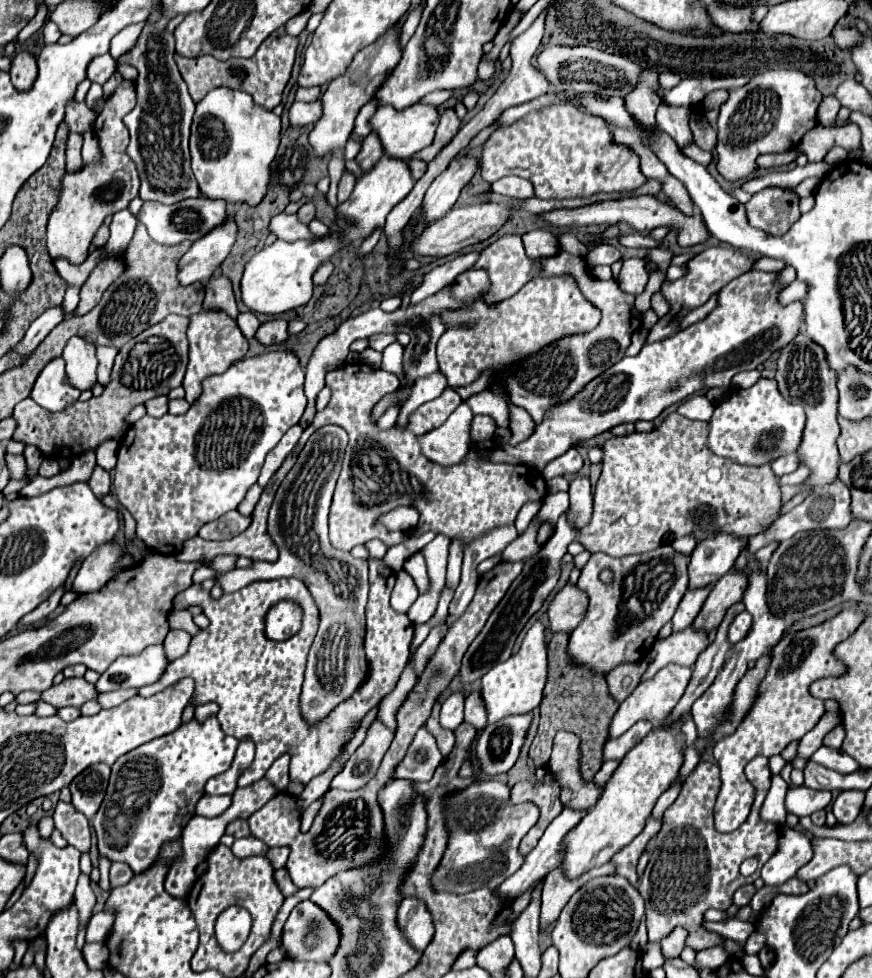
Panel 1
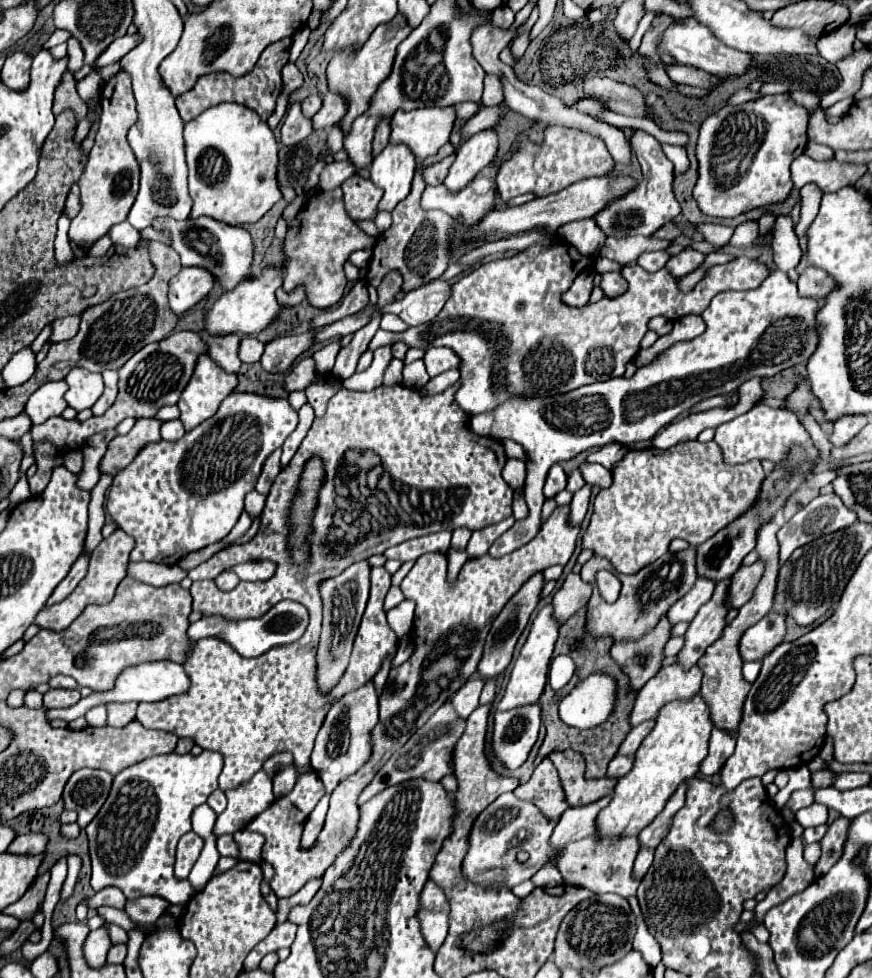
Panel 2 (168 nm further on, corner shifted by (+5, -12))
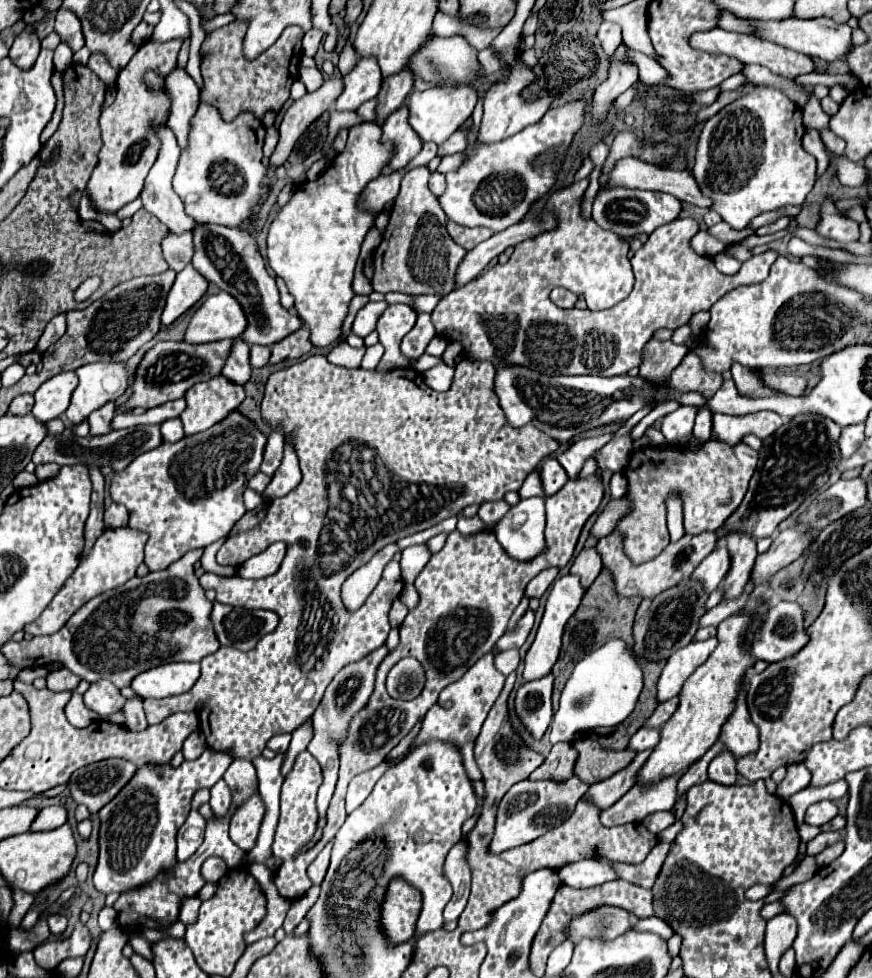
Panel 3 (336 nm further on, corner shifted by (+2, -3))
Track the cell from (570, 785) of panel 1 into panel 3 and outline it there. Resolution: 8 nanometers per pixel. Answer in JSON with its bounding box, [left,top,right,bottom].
[574,739,636,783]

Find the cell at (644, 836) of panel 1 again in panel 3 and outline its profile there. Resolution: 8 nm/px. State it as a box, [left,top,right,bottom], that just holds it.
[678,743,726,795]

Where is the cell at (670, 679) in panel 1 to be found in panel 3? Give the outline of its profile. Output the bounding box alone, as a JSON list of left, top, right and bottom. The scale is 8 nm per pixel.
[658,637,716,701]

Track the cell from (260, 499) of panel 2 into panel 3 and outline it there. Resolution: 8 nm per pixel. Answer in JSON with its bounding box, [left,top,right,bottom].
[248,471,270,493]

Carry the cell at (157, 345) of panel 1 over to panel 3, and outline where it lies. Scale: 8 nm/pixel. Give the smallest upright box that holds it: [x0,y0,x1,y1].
[120,339,234,411]

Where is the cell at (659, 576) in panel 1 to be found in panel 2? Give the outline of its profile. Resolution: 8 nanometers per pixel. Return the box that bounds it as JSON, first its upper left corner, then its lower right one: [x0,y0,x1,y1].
[581,548,697,642]

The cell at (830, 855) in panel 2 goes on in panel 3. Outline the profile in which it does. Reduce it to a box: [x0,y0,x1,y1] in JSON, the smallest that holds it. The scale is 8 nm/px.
[806,831,842,855]

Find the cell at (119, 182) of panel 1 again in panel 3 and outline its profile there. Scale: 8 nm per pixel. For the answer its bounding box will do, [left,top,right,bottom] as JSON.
[86,39,182,213]

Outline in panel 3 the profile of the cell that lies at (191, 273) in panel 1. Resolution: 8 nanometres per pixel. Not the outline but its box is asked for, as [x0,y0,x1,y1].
[162,267,208,327]

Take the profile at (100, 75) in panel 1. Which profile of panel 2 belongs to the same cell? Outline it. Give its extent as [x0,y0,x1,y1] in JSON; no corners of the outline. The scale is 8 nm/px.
[67,38,83,74]

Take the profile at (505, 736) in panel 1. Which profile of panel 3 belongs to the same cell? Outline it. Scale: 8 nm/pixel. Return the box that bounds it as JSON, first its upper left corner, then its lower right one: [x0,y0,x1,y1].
[516,673,554,739]

